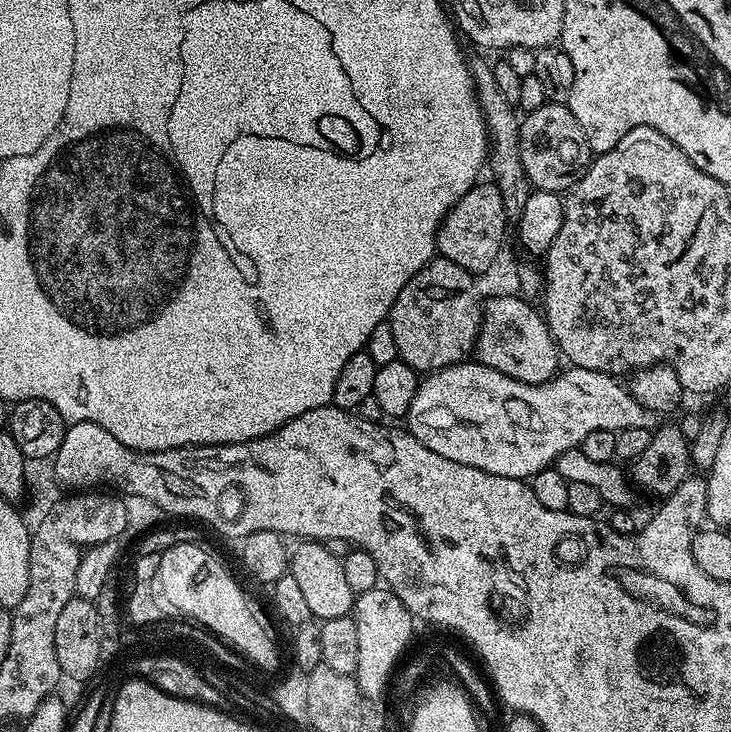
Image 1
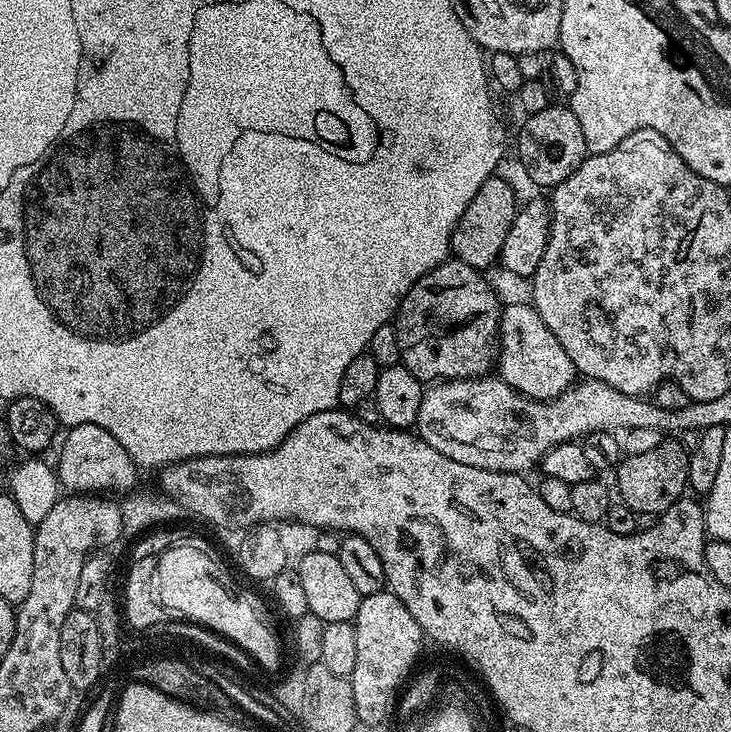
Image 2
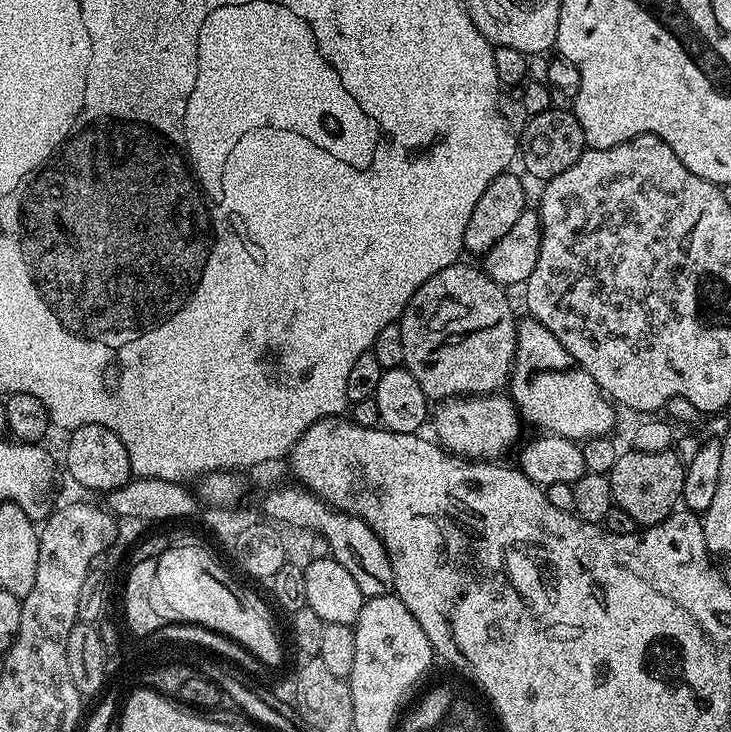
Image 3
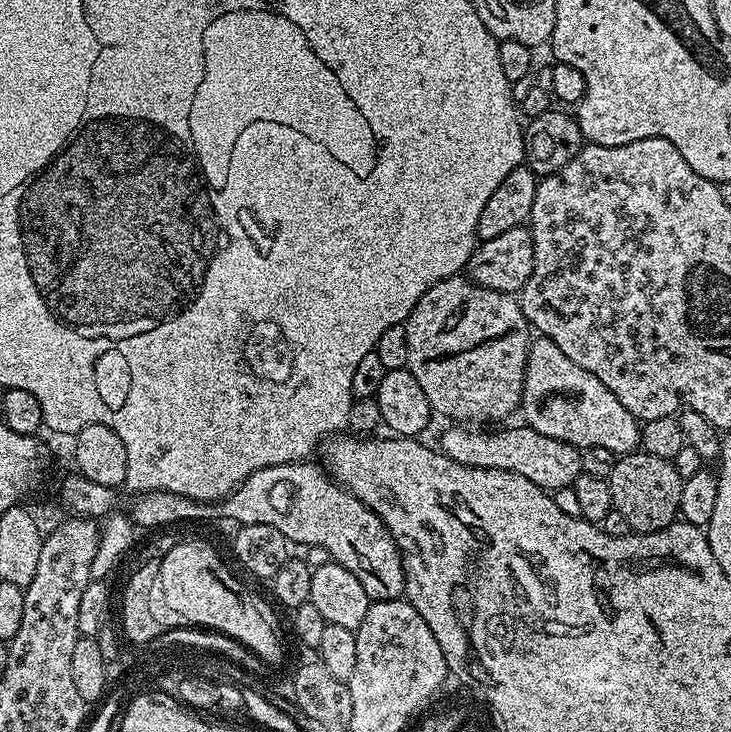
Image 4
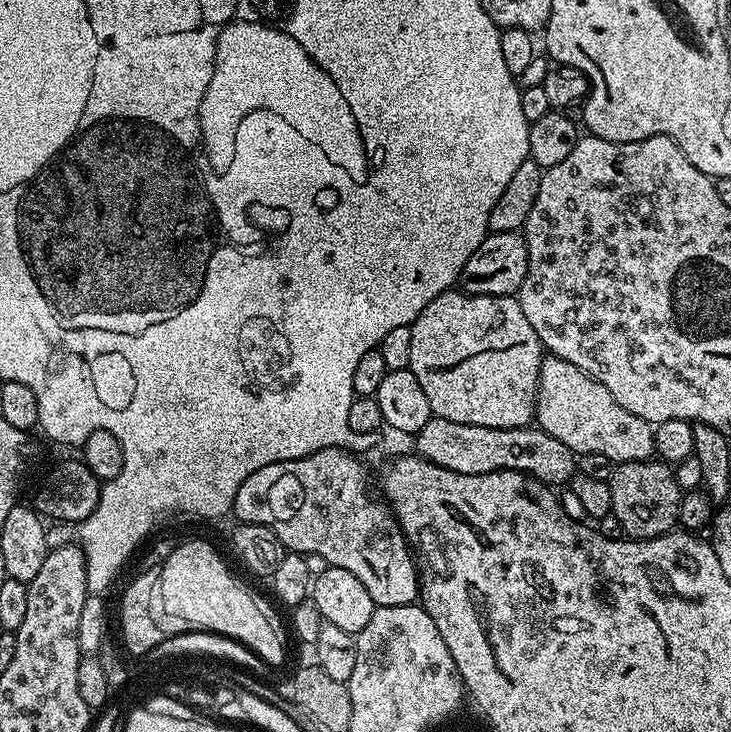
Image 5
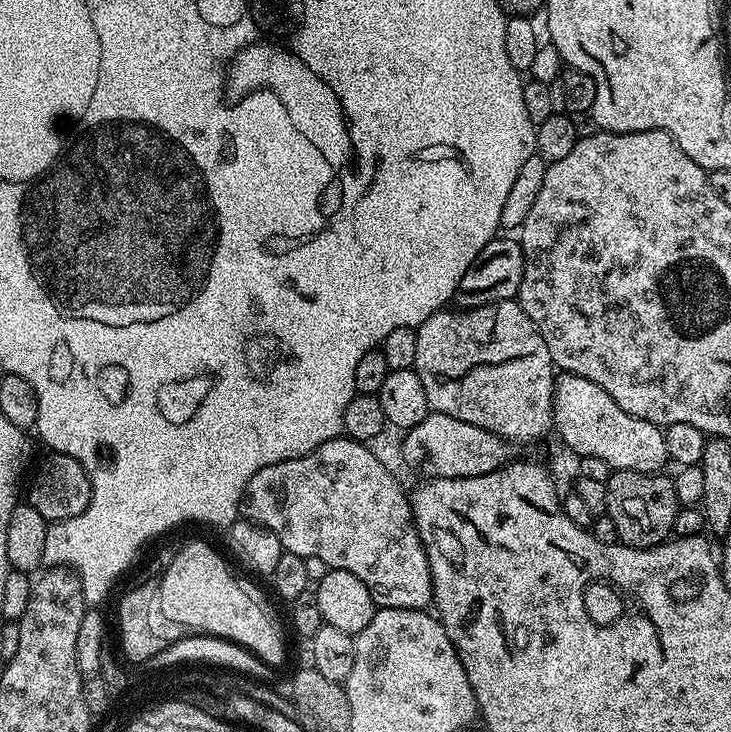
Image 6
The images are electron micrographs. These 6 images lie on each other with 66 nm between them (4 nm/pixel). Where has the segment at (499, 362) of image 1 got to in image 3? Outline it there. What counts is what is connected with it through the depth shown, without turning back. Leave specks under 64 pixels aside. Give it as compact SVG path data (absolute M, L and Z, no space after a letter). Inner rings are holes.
M524 318L516 326L516 361L512 364L510 377L510 399L516 405L521 417L532 424L537 424L545 433L570 438L577 442L583 442L590 438L607 436L616 424L616 412L613 401L601 392L600 387L570 358L566 346L542 326L542 322L531 318Z

